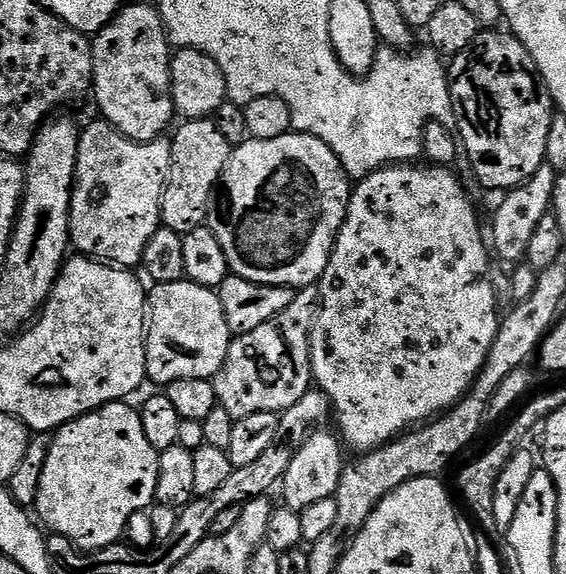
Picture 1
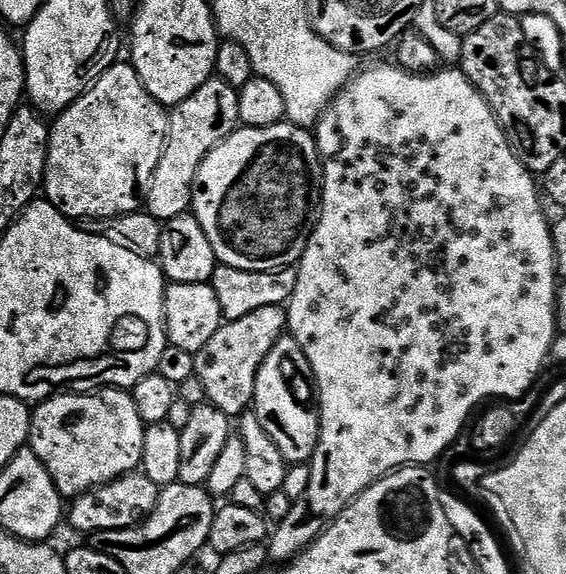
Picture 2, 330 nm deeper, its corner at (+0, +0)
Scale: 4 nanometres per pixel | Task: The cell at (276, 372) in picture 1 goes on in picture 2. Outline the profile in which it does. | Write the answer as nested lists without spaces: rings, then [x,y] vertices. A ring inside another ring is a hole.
[[[262,306],[262,310],[254,310],[254,314],[246,314],[246,318],[238,318],[221,324],[218,334],[214,334],[214,338],[210,338],[210,342],[206,342],[206,346],[202,346],[202,350],[196,353],[195,379],[200,380],[205,394],[208,395],[205,397],[215,408],[222,410],[222,414],[230,418],[239,418],[252,408],[258,370],[262,362],[266,362],[266,354],[270,354],[270,350],[274,350],[281,336],[285,335],[287,326],[288,313],[283,307]]]

